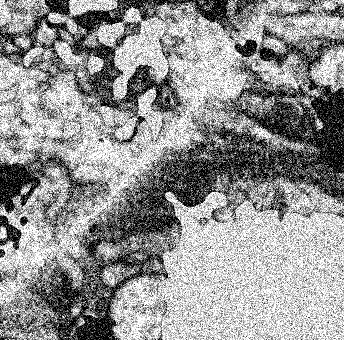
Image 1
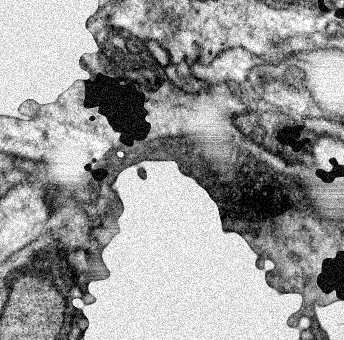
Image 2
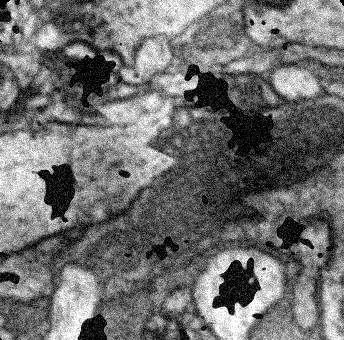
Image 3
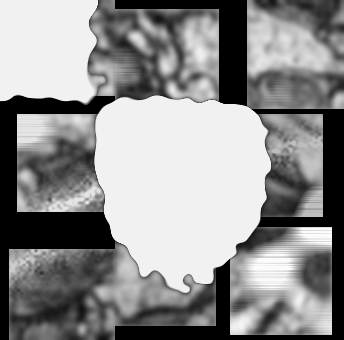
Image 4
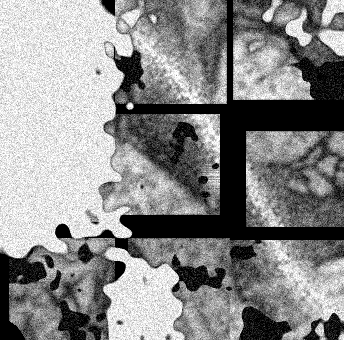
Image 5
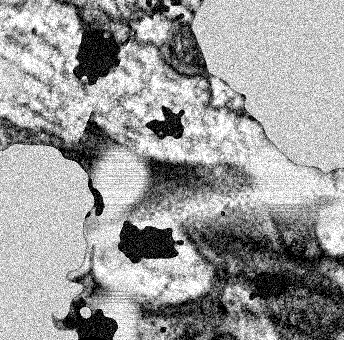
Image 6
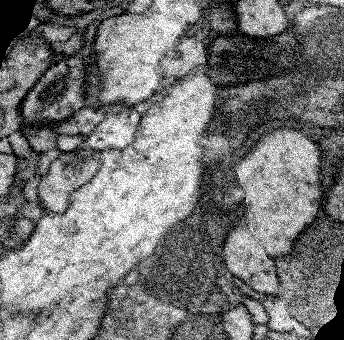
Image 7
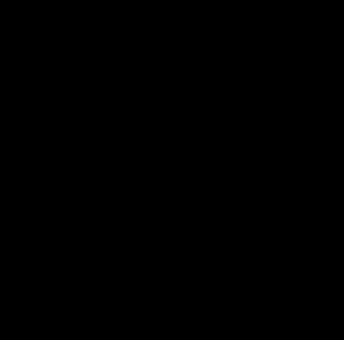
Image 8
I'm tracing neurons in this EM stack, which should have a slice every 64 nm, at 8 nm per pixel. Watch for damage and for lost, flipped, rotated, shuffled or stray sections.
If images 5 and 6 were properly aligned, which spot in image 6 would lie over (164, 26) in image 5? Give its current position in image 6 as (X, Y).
(254, 265)

